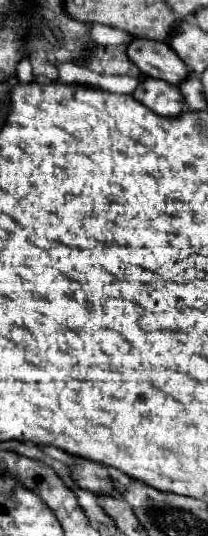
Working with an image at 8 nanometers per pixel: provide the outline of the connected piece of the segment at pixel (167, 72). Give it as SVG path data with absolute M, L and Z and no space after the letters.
M134 38L126 46L126 54L142 74L168 80L170 84L178 84L178 80L190 72L166 42Z

